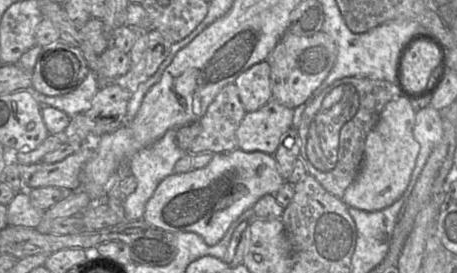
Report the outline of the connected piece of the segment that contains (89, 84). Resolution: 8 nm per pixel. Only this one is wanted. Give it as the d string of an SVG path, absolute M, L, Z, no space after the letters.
M90 70L84 81L72 92L61 96L45 96L35 93L41 106L52 106L65 112L70 117L85 113L90 107L91 101L99 89L99 77Z

